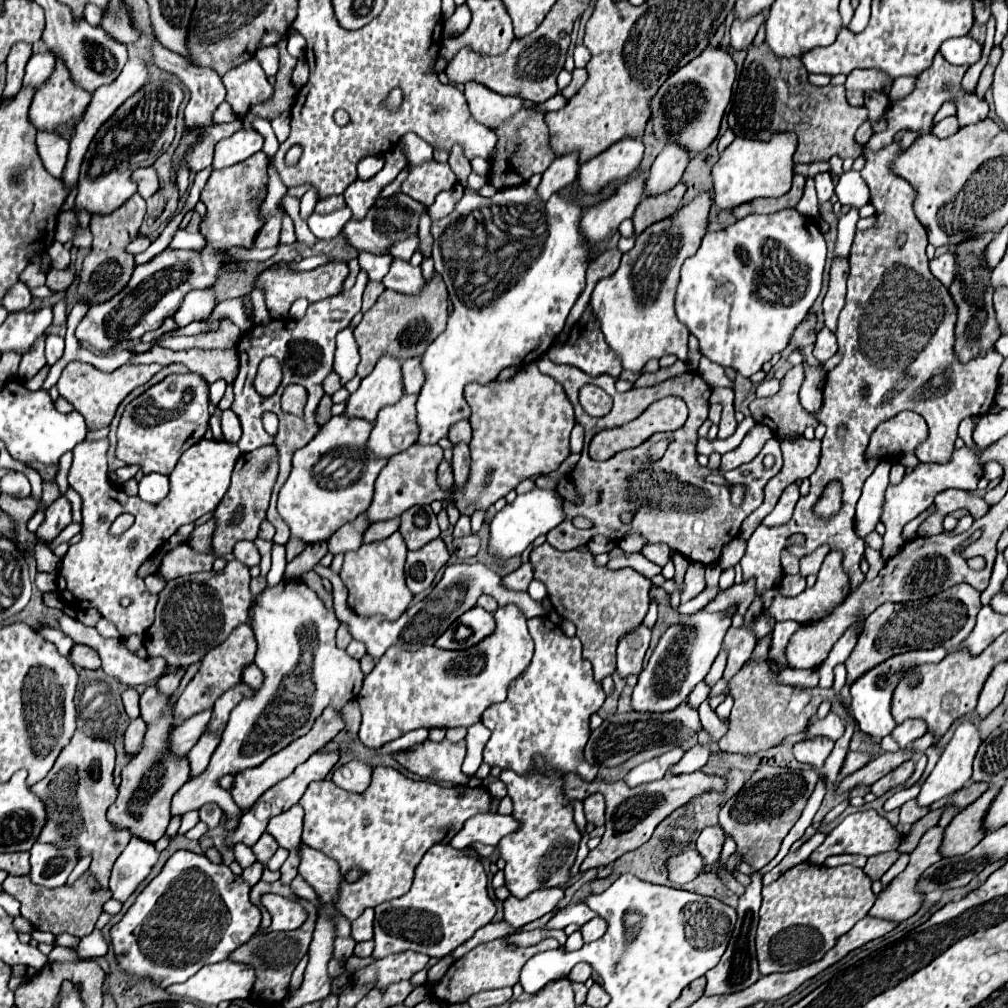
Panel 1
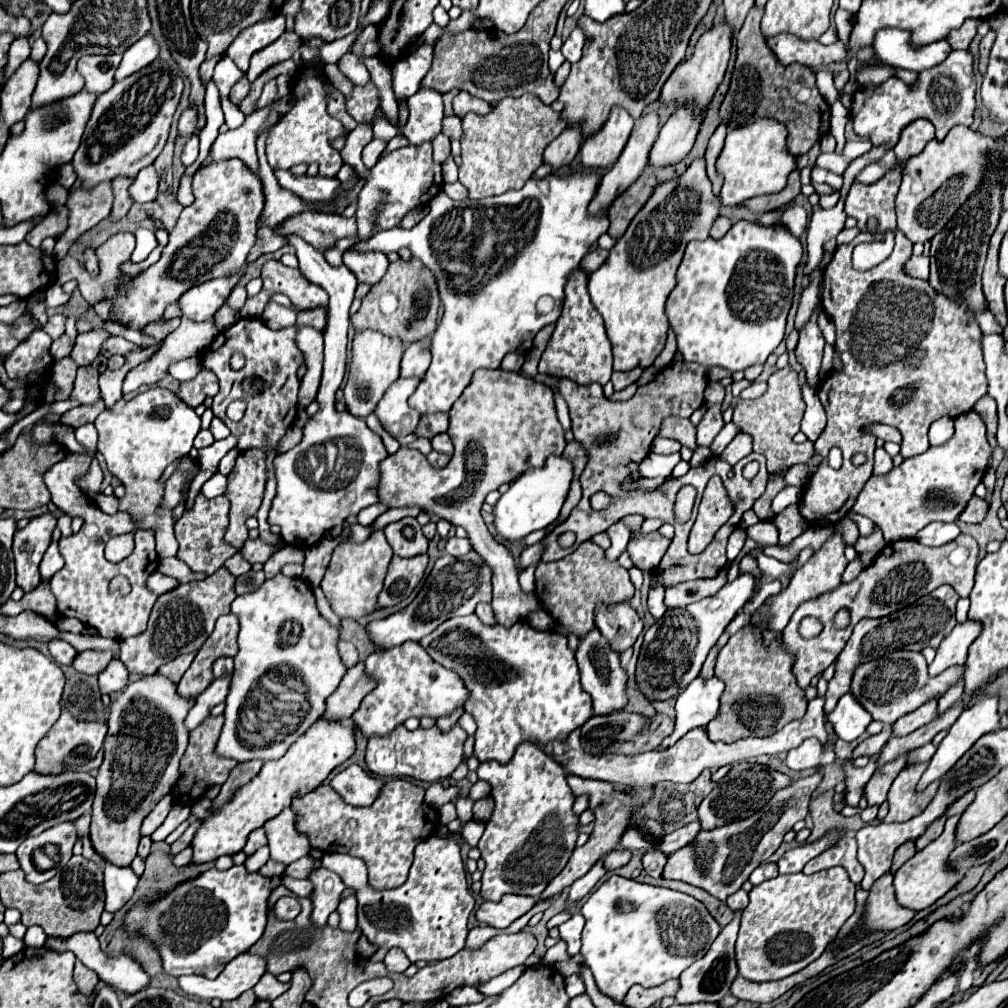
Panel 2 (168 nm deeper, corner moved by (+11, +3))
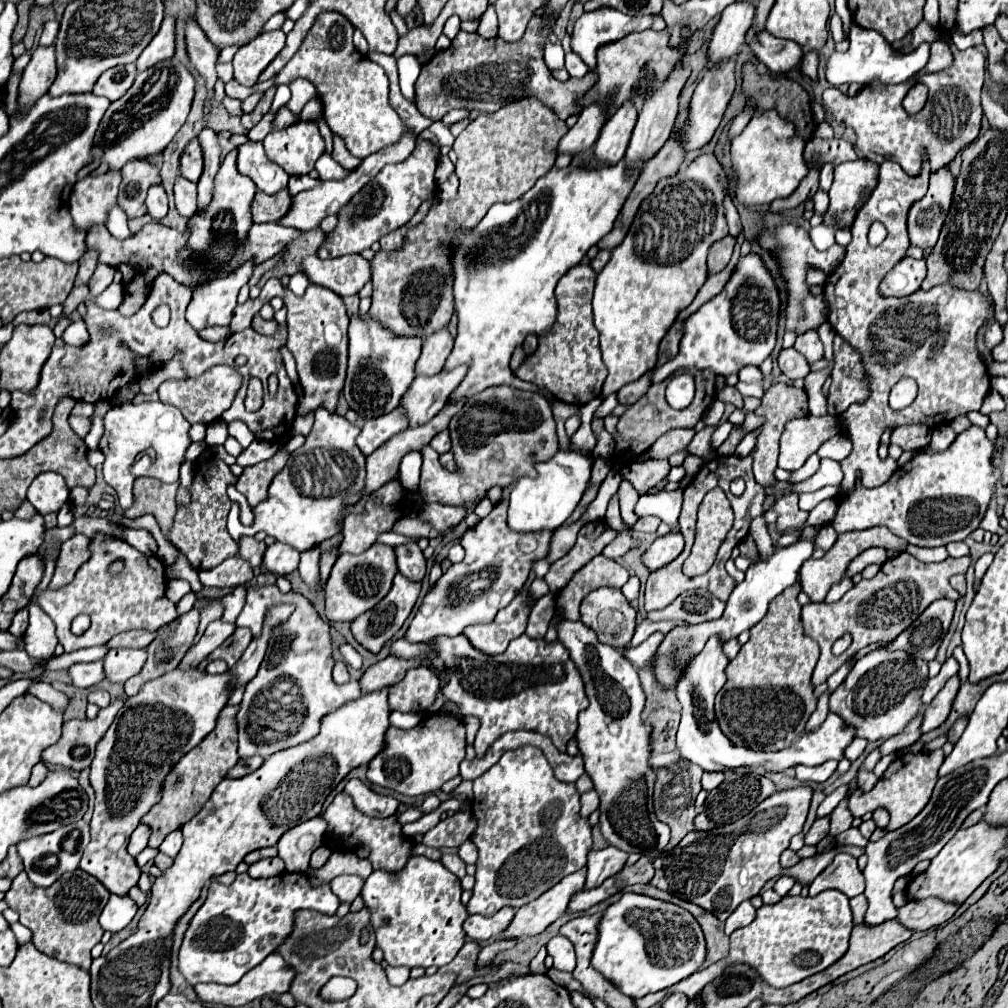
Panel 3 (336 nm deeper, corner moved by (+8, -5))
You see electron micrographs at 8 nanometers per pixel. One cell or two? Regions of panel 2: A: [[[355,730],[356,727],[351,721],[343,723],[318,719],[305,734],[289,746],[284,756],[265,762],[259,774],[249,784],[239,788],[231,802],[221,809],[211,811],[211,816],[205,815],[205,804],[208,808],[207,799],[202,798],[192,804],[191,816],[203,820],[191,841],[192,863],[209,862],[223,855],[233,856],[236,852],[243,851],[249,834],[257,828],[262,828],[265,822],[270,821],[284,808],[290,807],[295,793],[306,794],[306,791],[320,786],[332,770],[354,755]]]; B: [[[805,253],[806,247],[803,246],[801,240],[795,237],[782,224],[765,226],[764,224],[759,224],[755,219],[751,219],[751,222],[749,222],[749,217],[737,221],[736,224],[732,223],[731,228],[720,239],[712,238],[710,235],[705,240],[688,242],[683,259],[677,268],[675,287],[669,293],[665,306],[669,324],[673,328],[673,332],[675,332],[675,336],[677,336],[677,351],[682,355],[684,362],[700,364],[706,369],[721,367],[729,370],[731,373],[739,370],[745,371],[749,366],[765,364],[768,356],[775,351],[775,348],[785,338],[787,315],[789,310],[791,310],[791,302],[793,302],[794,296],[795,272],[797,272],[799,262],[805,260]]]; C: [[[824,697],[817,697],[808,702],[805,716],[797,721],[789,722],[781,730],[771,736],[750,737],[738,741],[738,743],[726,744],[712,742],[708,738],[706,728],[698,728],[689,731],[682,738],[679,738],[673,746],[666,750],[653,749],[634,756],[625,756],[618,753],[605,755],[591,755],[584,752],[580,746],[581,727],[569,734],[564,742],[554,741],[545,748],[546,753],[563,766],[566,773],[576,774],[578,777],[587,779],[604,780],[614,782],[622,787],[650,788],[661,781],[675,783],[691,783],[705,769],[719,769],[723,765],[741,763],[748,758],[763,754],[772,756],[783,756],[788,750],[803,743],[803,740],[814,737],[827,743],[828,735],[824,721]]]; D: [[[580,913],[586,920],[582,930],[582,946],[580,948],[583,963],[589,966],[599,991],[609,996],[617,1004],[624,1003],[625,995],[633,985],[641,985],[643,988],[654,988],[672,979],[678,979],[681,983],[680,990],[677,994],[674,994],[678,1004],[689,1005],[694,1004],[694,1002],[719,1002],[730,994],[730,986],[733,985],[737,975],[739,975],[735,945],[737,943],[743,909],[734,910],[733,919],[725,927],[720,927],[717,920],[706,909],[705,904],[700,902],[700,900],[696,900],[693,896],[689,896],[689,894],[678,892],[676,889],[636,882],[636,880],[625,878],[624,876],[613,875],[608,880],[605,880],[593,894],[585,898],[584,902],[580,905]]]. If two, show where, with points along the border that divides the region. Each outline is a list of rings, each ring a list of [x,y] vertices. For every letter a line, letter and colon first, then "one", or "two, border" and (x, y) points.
A: one
B: one
C: one
D: two, border (722, 927), (707, 951), (690, 965), (678, 979)

